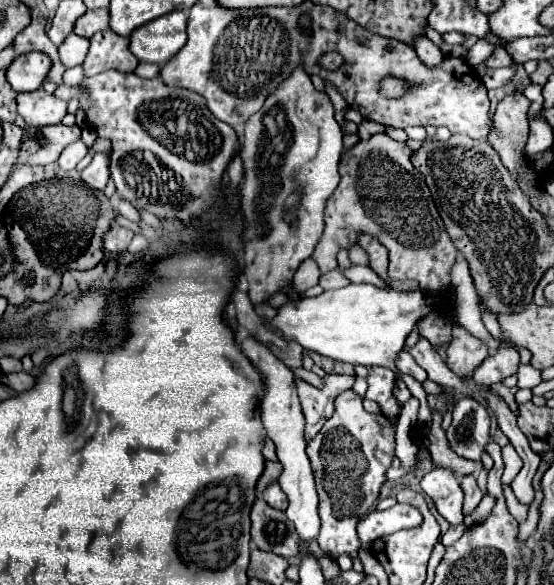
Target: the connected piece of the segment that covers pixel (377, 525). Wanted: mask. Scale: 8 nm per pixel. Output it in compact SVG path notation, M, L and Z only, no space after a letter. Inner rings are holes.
M396 503L386 511L374 509L358 523L358 537L362 541L362 549L370 551L370 545L374 539L404 527L414 527L418 523L422 523L422 515L418 509L412 509L410 505Z

